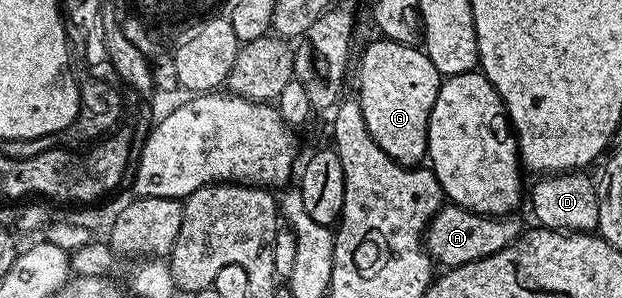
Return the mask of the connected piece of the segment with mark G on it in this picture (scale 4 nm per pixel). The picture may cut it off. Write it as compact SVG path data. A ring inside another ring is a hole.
M376 38L361 54L358 99L362 118L366 118L366 130L370 130L370 138L399 164L416 166L427 157L430 110L438 98L441 83L434 62L411 44Z

